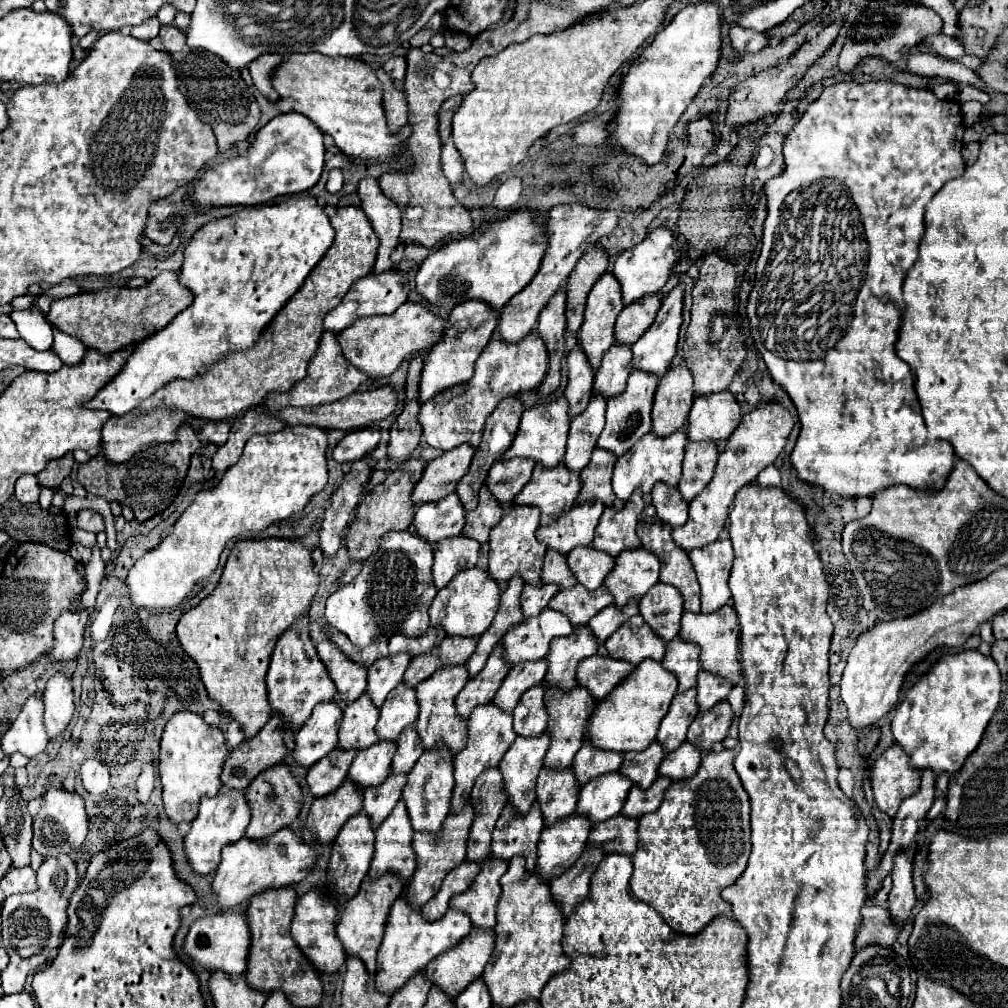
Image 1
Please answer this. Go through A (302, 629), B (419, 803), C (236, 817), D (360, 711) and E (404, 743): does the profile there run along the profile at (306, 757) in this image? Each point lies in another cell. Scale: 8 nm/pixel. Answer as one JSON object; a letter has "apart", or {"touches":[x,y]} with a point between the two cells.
{"A":{"touches":[314,707]},"B":"apart","C":"apart","D":{"touches":[340,725]},"E":"apart"}

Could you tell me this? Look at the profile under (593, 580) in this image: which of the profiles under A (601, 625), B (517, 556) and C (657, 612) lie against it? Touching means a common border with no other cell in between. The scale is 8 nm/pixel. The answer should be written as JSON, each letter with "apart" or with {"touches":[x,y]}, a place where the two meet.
{"A":"apart","B":"apart","C":"apart"}

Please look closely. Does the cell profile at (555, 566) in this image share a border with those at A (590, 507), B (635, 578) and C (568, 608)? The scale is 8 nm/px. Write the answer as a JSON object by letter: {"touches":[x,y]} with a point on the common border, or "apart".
{"A":{"touches":[557,550]},"B":"apart","C":{"touches":[569,586]}}

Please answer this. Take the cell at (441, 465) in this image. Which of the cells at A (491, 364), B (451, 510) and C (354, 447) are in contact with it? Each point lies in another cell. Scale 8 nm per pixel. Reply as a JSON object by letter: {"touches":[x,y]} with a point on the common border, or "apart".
{"A":{"touches":[460,444]},"B":{"touches":[436,500]},"C":"apart"}

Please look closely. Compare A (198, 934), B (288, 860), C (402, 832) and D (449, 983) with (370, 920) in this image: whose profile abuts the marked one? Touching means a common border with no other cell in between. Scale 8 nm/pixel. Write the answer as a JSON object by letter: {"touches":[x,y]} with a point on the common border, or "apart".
{"A":"apart","B":"apart","C":{"touches":[387,872]},"D":"apart"}

